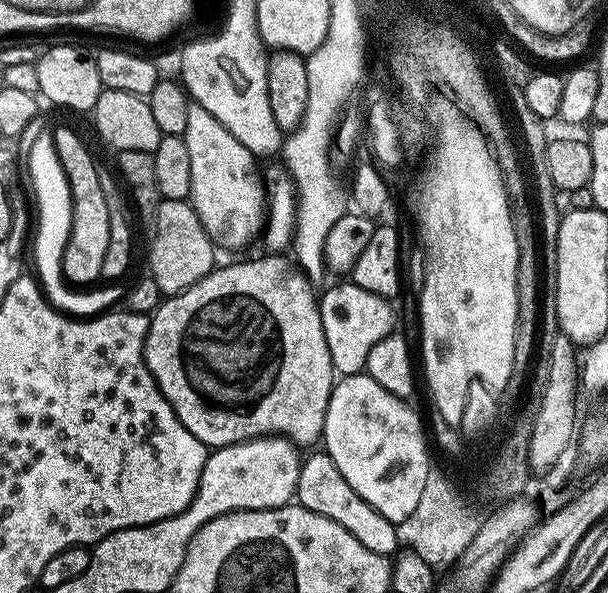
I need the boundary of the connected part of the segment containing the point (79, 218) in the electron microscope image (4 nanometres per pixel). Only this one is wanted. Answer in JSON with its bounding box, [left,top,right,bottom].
[54,128,110,286]

